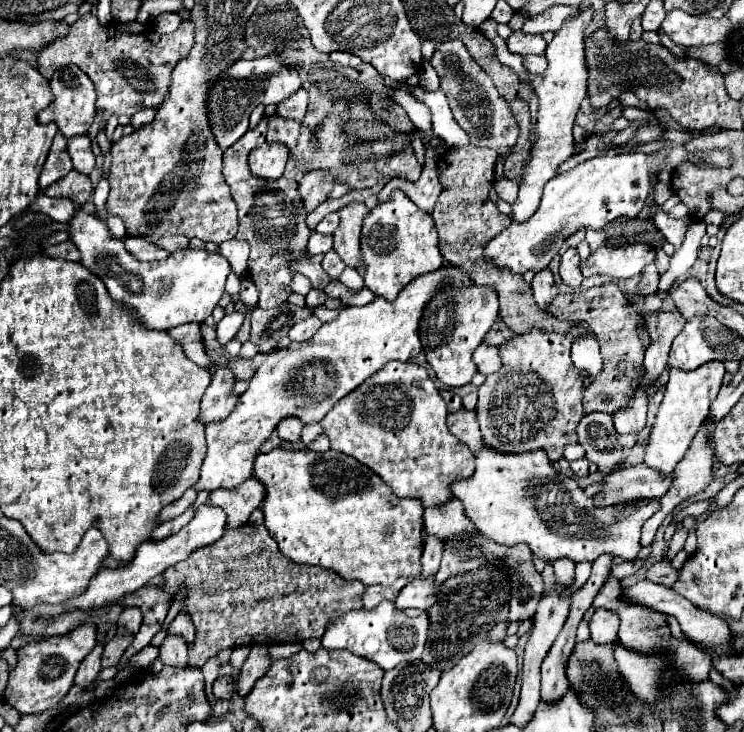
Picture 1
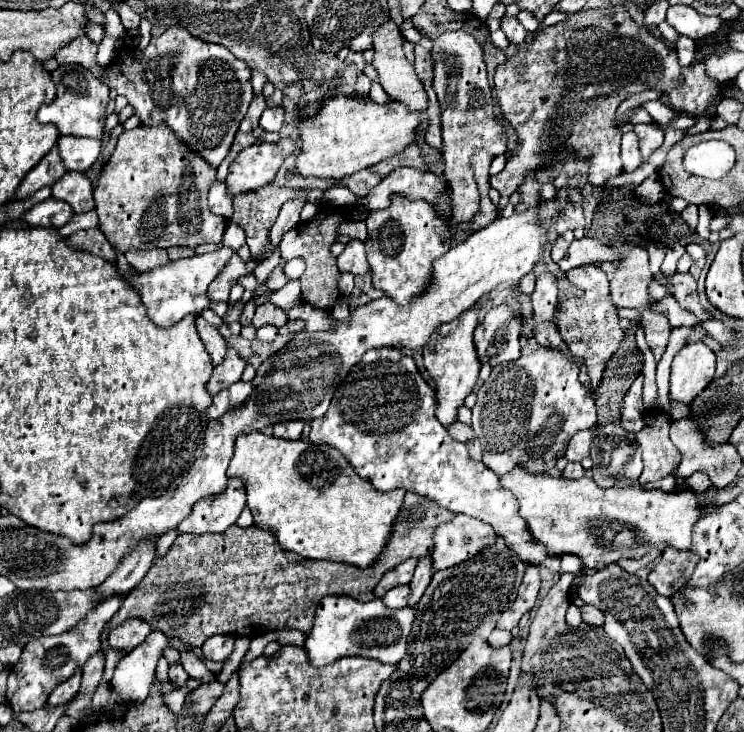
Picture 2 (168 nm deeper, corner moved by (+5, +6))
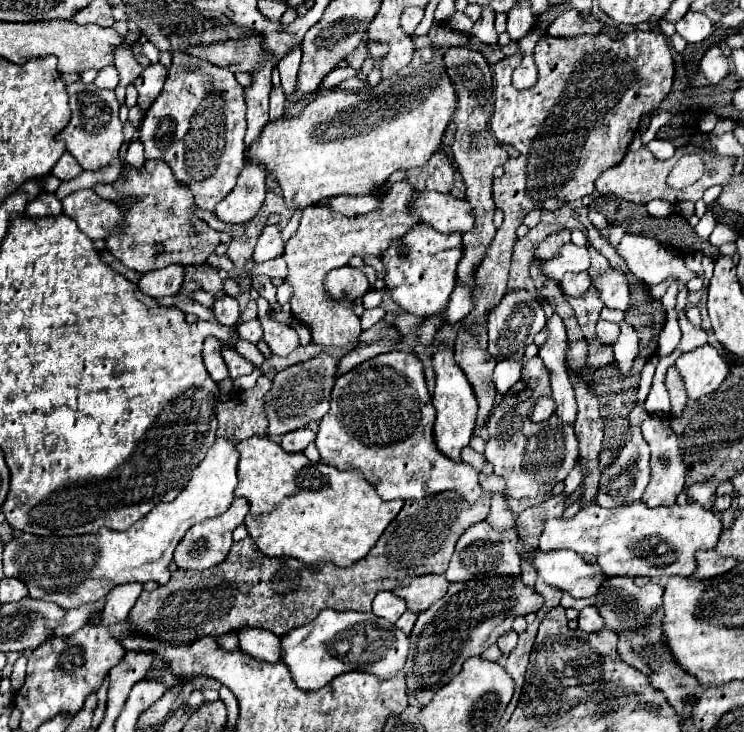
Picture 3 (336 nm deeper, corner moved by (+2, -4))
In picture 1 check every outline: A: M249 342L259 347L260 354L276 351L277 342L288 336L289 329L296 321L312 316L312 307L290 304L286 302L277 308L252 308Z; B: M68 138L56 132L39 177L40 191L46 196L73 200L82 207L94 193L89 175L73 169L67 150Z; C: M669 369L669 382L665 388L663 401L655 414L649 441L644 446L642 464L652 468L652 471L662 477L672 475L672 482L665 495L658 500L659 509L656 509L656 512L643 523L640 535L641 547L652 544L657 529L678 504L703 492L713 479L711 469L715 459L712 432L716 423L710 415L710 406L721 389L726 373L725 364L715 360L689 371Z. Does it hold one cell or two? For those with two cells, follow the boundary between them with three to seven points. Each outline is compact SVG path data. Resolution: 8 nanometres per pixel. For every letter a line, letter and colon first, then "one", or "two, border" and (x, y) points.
A: one
B: two, border (73, 169), (53, 181), (41, 192)
C: two, border (709, 415), (698, 426), (686, 451), (674, 465), (672, 474)

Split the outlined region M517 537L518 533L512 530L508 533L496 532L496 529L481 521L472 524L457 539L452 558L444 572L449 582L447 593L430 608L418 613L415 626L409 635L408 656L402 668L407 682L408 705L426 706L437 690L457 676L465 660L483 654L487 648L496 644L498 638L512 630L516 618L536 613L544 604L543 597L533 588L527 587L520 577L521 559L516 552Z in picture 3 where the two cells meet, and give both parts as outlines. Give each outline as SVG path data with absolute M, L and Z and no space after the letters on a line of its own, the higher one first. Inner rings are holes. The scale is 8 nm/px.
M485 521L476 522L467 528L457 539L456 547L444 576L449 583L468 582L471 579L482 579L491 575L520 575L521 559L516 552L518 533L496 532Z
M491 575L482 579L471 579L468 582L449 583L445 596L424 612L418 613L415 626L410 632L408 656L402 668L407 682L408 705L426 706L437 690L457 676L465 660L483 654L487 648L496 644L498 638L512 630L516 618L536 613L542 604L544 604L543 597L533 588L527 587L520 575Z

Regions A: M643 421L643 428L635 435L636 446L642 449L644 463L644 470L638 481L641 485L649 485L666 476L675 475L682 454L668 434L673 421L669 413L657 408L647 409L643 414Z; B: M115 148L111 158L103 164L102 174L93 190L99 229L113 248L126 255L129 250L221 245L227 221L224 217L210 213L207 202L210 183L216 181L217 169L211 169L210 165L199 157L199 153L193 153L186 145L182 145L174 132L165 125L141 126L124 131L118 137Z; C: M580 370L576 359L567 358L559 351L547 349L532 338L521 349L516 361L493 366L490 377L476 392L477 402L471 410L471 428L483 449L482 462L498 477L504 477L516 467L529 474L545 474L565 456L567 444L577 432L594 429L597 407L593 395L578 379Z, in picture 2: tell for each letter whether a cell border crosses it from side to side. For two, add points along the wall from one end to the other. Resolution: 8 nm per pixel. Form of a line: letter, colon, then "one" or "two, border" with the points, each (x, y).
A: one
B: one
C: one

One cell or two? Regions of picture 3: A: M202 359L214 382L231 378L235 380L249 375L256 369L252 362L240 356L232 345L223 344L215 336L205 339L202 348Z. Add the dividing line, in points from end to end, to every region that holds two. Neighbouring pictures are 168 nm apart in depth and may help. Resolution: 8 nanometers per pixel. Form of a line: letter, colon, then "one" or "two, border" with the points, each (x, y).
A: two, border (224, 344), (220, 354), (227, 368), (228, 377)

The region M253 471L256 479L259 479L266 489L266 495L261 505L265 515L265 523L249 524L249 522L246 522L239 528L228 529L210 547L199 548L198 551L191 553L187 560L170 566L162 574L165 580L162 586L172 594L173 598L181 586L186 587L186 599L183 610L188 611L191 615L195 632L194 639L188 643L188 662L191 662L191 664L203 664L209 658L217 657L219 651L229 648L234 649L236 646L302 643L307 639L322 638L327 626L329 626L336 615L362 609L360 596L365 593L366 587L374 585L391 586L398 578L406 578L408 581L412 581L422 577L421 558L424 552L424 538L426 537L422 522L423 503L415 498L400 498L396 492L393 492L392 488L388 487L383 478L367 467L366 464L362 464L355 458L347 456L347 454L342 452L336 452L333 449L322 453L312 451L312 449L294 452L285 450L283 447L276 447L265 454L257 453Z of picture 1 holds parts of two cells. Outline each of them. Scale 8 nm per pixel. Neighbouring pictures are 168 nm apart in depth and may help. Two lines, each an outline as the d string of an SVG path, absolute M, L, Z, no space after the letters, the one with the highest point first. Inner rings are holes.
M276 447L265 454L257 453L253 471L256 479L259 479L266 489L266 495L261 505L263 514L265 515L265 527L267 531L269 531L269 535L275 539L279 547L279 552L281 552L283 556L286 556L288 560L291 560L292 563L319 566L333 570L333 572L337 572L344 580L359 581L360 584L366 587L374 585L391 586L398 578L406 578L408 581L412 581L422 577L421 558L424 552L424 538L426 537L422 522L424 513L423 503L415 498L400 498L396 492L393 492L392 488L388 487L388 484L383 481L383 478L378 476L374 470L367 467L366 464L362 464L358 462L358 460L355 460L355 458L347 456L347 454L343 454L342 452L336 452L336 450L333 449L322 453L312 451L312 449L294 452L292 450L285 450L283 447Z
M249 522L228 529L210 547L199 548L187 560L167 568L162 575L165 580L162 586L173 598L181 586L186 587L183 610L191 615L195 632L194 639L188 643L188 662L191 664L203 664L209 658L217 657L219 651L236 646L302 643L307 639L322 638L336 615L362 609L360 596L366 589L359 581L344 580L333 570L292 563L279 552L265 524Z

